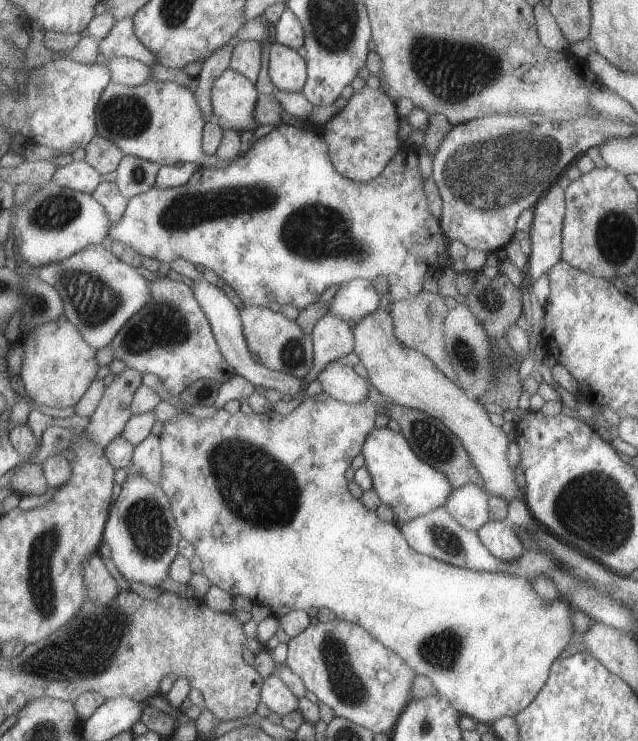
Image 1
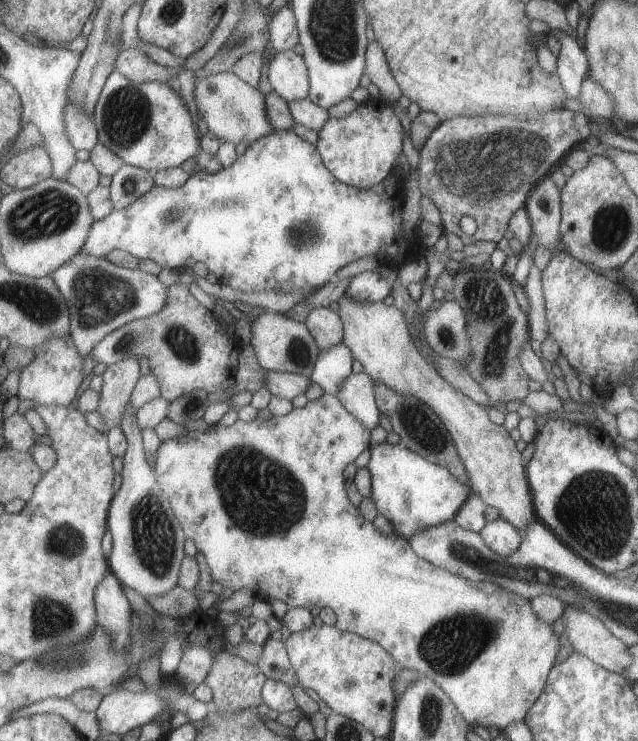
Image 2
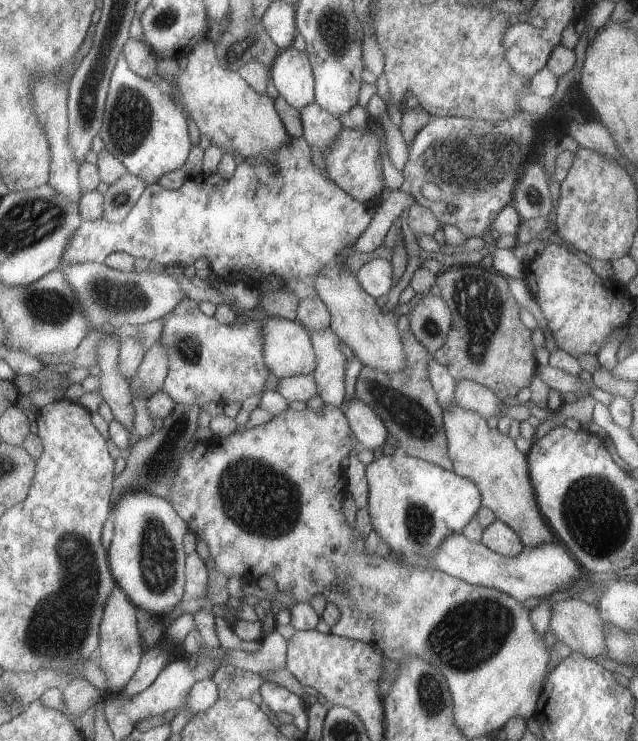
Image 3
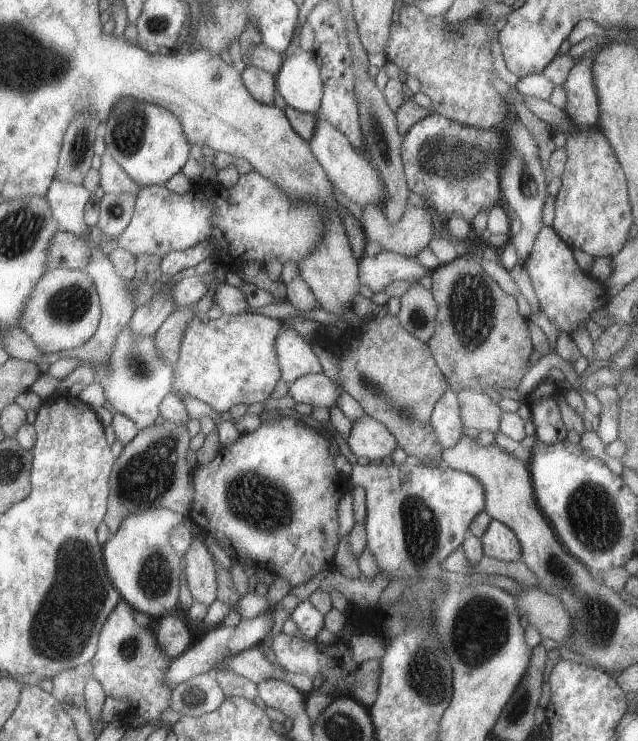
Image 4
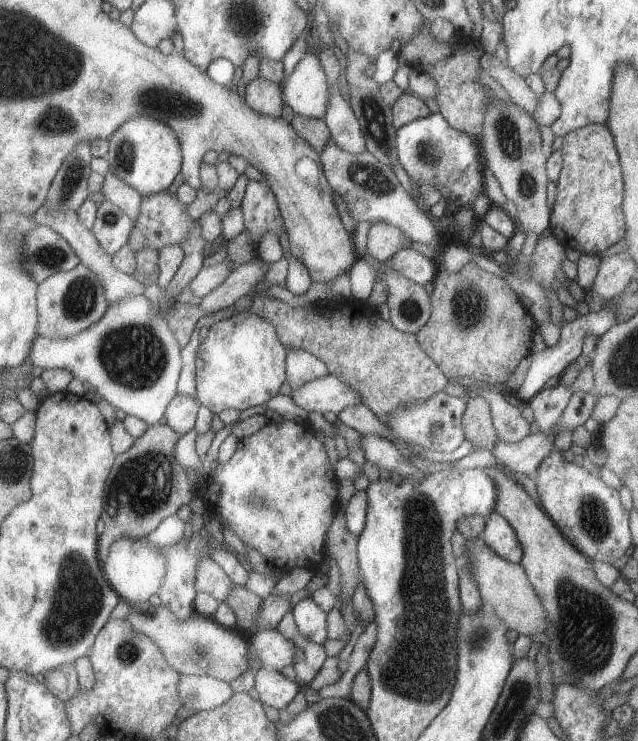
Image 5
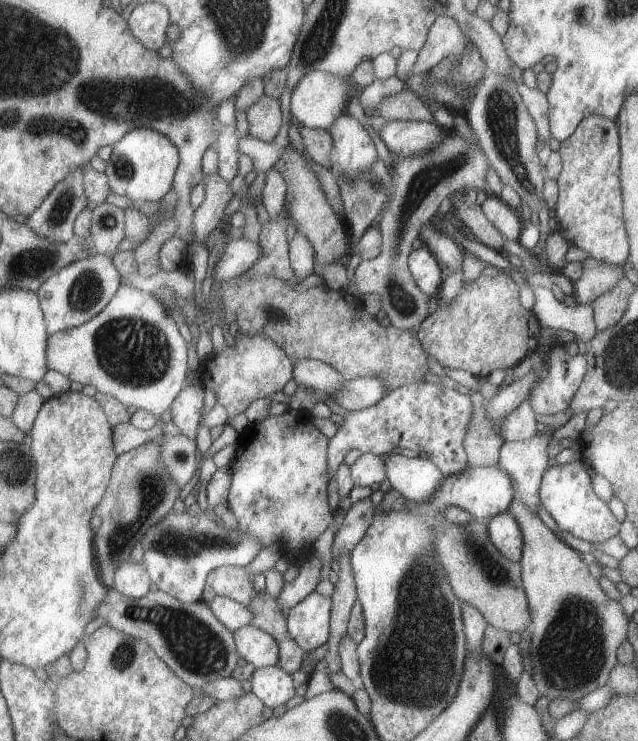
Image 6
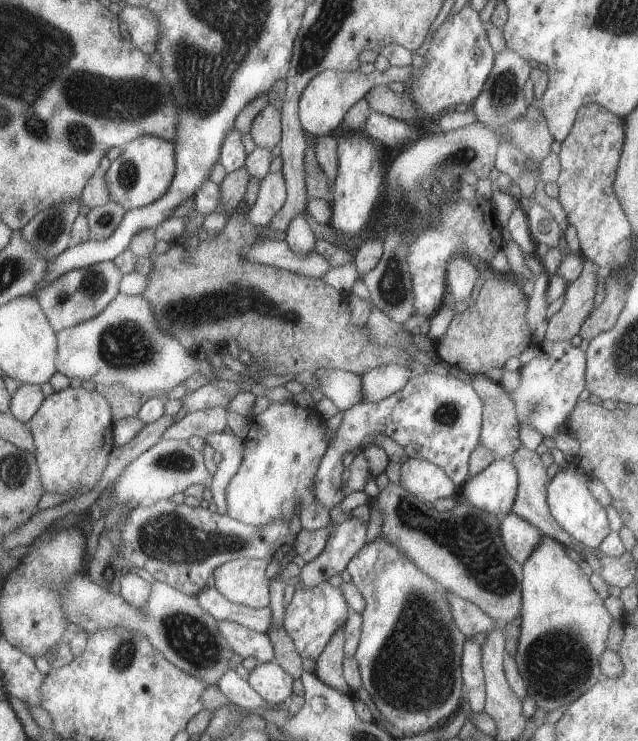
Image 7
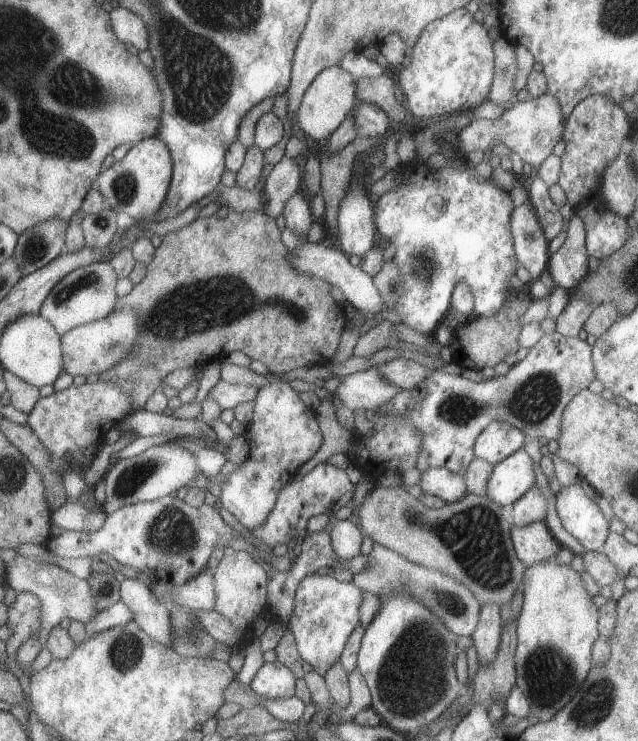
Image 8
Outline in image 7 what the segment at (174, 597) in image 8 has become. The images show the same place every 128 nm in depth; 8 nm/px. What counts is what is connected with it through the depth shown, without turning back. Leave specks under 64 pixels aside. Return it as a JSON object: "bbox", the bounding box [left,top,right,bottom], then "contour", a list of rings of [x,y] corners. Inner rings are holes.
{"bbox":[195,587,272,633],"contour":[[[204,587],[204,590],[195,596],[198,604],[218,621],[236,622],[254,632],[267,633],[272,623],[272,610],[270,607],[250,608],[230,602],[220,591],[214,587]]]}

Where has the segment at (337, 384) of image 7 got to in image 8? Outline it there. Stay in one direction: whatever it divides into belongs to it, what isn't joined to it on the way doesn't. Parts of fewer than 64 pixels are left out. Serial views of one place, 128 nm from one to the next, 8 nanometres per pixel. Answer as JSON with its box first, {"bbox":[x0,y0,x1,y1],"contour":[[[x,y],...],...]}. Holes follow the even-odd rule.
{"bbox":[333,367,400,412],"contour":[[[374,367],[364,372],[342,375],[333,395],[352,411],[364,409],[371,412],[390,402],[400,391],[398,386],[390,386],[390,382],[382,380]]]}

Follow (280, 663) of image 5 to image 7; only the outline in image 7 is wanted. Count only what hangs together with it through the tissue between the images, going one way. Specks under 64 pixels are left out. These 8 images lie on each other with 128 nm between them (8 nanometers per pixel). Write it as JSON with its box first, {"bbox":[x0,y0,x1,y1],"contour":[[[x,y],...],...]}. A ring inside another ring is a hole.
{"bbox":[218,621,275,663],"contour":[[[218,621],[218,628],[236,659],[252,657],[259,663],[274,662],[275,650],[268,633],[254,632],[236,622]]]}

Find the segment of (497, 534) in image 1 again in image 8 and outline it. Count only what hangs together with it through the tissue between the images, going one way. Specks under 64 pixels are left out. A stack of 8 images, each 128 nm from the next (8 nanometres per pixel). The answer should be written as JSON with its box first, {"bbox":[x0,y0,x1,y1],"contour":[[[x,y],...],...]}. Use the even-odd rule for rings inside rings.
{"bbox":[511,522,563,567],"contour":[[[535,522],[523,527],[513,525],[511,535],[517,557],[526,567],[534,562],[550,560],[563,547],[545,522]]]}

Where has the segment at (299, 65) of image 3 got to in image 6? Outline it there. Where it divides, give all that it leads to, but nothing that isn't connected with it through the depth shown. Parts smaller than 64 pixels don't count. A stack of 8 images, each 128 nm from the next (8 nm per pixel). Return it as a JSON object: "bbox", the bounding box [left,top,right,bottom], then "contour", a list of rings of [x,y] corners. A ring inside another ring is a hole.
{"bbox":[291,71,360,130],"contour":[[[313,71],[297,83],[292,92],[291,116],[299,126],[330,130],[333,123],[347,111],[347,105],[355,91],[360,89],[351,78],[343,78],[324,71]]]}

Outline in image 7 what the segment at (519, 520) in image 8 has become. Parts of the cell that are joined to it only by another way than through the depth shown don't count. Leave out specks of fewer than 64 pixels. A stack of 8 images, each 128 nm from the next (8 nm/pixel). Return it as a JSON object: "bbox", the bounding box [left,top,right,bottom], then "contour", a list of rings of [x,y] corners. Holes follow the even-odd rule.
{"bbox":[510,446,604,559],"contour":[[[520,446],[514,454],[510,457],[512,464],[516,466],[518,470],[518,490],[516,500],[513,506],[513,512],[520,518],[527,520],[530,524],[533,524],[546,534],[562,543],[565,547],[573,548],[575,551],[585,554],[585,552],[592,552],[593,556],[600,559],[601,555],[604,555],[600,550],[586,548],[582,542],[578,542],[574,537],[570,536],[557,522],[556,519],[550,514],[550,509],[547,503],[547,483],[549,482],[548,476],[546,476],[547,468],[544,468],[544,462],[541,460],[541,456],[534,450],[528,450],[526,446]]]}

